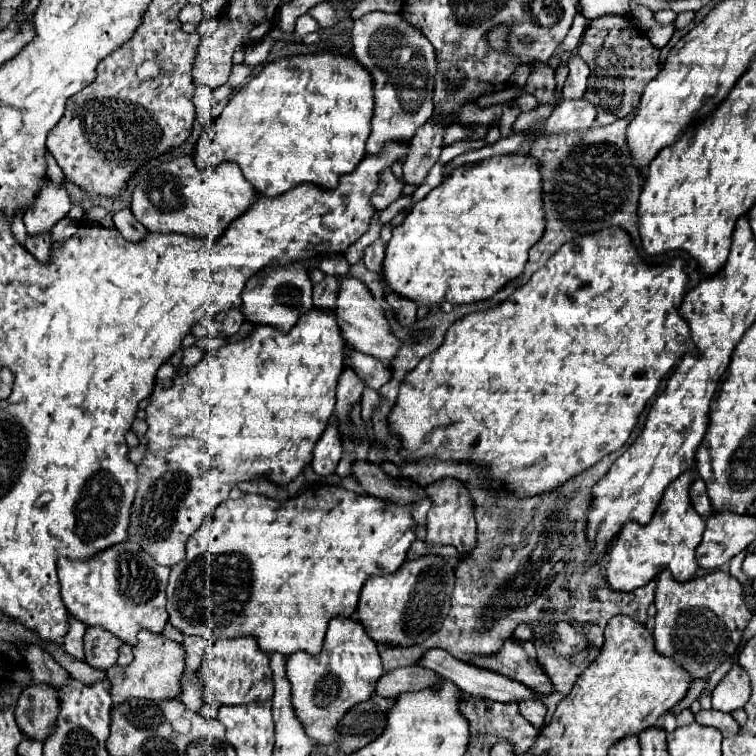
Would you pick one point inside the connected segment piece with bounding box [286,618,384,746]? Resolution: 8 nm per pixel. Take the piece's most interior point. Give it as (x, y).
(324, 687)

